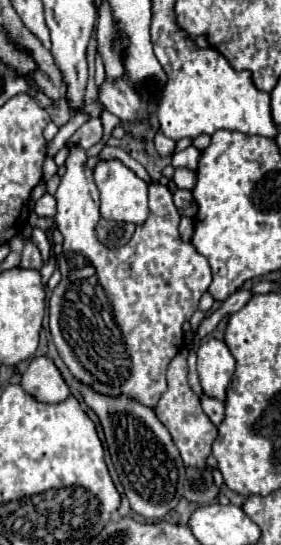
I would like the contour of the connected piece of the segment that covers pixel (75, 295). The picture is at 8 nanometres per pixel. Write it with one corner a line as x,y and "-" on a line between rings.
71,146
65,160
65,174
61,176
61,184
55,194
55,224
63,234
63,254
57,258
61,282
49,298
51,336
59,356
79,382
93,386
93,390
101,394
127,394
133,400
155,408
167,388
165,370
179,352
179,346
183,346
181,326
193,316
199,306
199,298
207,292
211,284
211,268
205,256
201,256
191,242
181,242
177,232
181,216
173,204
169,188
157,182
149,186
149,218
137,226
129,244
119,250
105,248
95,234
95,226
99,222
99,192
93,182
93,170
87,168
85,162
85,150

